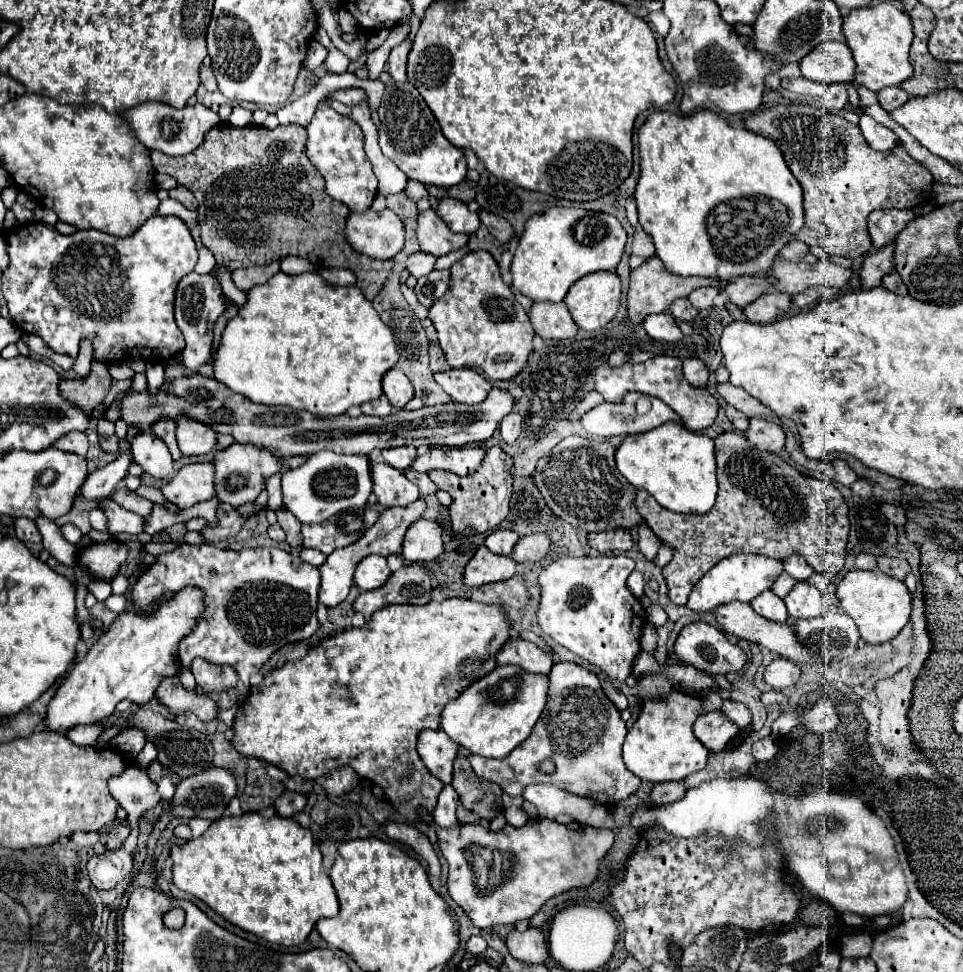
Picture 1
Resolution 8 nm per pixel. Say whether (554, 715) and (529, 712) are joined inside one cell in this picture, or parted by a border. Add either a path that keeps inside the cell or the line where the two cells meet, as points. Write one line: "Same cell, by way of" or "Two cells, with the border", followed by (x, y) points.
Two cells, with the border (472, 754), (481, 755), (488, 759), (504, 759), (530, 736), (534, 725), (536, 725), (546, 708), (549, 674)

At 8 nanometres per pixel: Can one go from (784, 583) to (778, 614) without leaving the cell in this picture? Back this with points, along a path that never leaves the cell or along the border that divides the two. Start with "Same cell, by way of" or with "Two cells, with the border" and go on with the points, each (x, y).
Two cells, with the border (771, 589), (778, 597), (783, 598)

